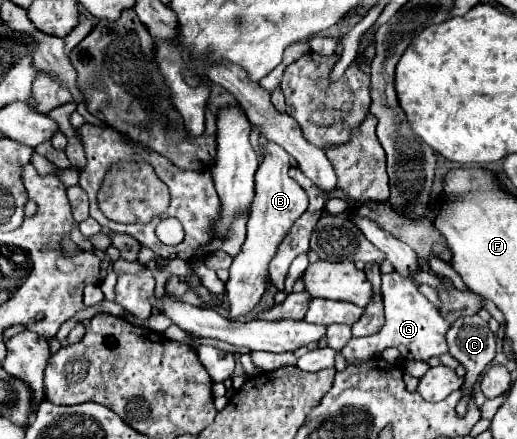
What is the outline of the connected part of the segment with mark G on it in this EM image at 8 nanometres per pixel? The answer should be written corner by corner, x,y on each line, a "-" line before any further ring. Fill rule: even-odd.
391,272
391,274
383,274
383,284
381,284
381,294
383,294
383,302
385,302
385,324
383,328
359,342
359,348
363,344
361,354
363,356
345,356
349,360
363,360
363,358
371,358
371,356
379,356
385,348
397,348
401,350
401,356
405,360
429,360
433,356
441,356
445,354
447,348
447,330
451,328
451,324
439,314
439,310
417,290
415,282
411,282
409,278
403,278
399,272

